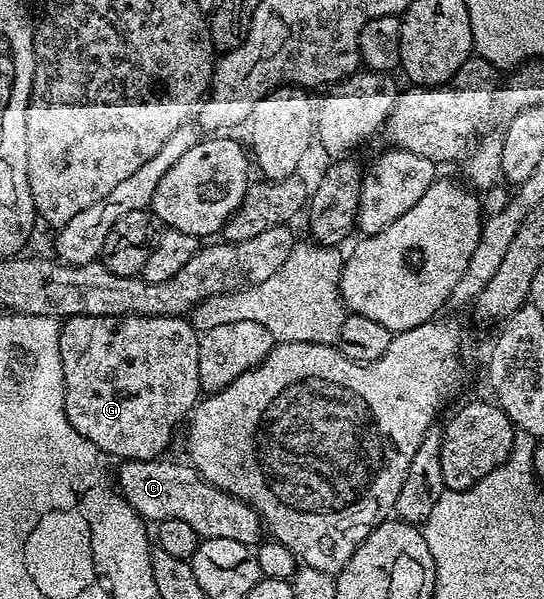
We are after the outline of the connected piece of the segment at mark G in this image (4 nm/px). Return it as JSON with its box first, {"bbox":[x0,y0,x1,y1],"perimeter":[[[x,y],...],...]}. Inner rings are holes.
{"bbox":[60,316,201,460],"perimeter":[[[73,316],[60,326],[60,355],[63,370],[63,400],[69,421],[75,429],[93,445],[102,449],[103,454],[116,460],[158,459],[171,443],[171,434],[175,426],[192,412],[201,397],[199,385],[199,337],[200,332],[191,326],[186,318],[176,316]]]}

